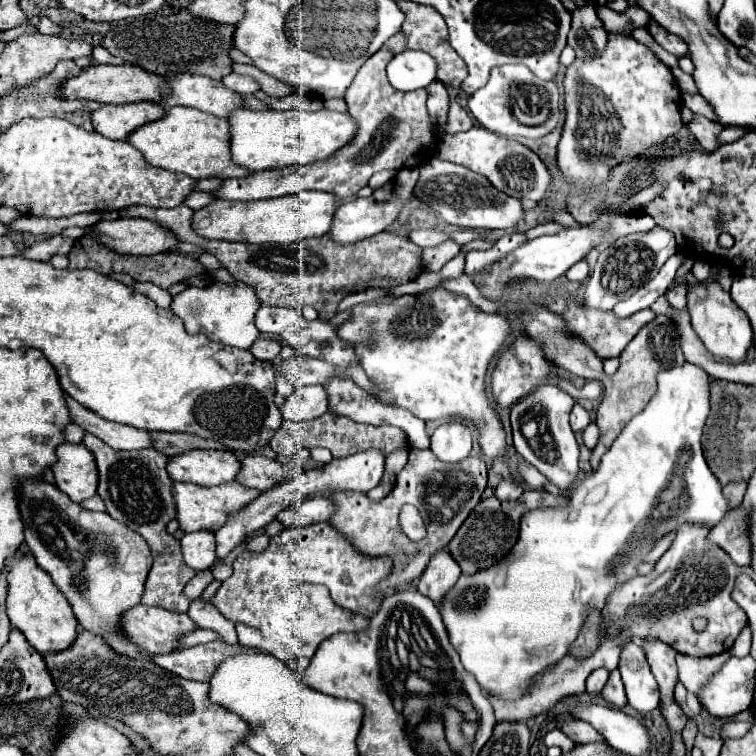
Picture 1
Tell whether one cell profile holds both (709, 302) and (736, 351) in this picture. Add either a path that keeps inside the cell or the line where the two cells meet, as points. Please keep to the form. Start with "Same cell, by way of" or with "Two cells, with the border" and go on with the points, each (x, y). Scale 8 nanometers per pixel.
Same cell, by way of (736, 325), (737, 349)

